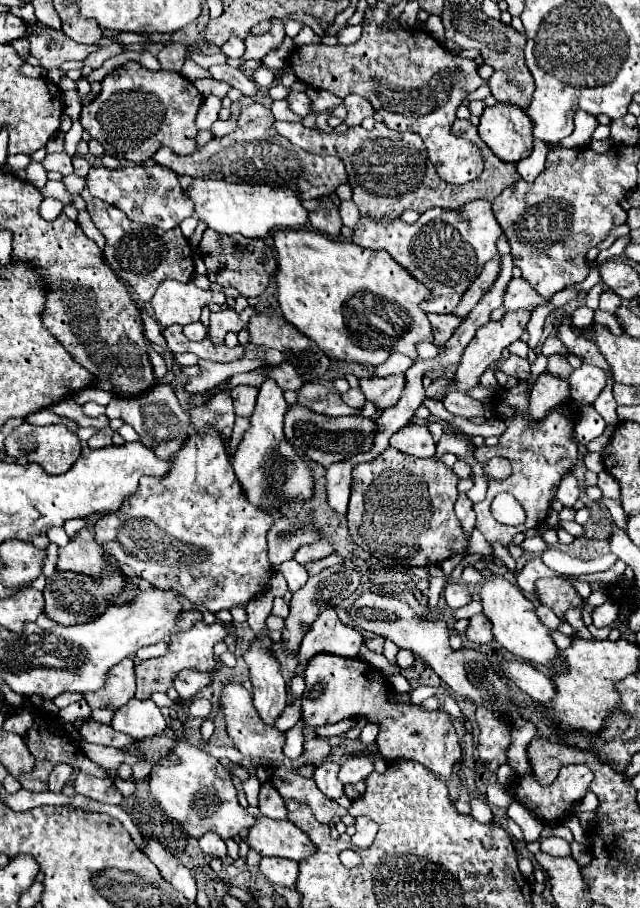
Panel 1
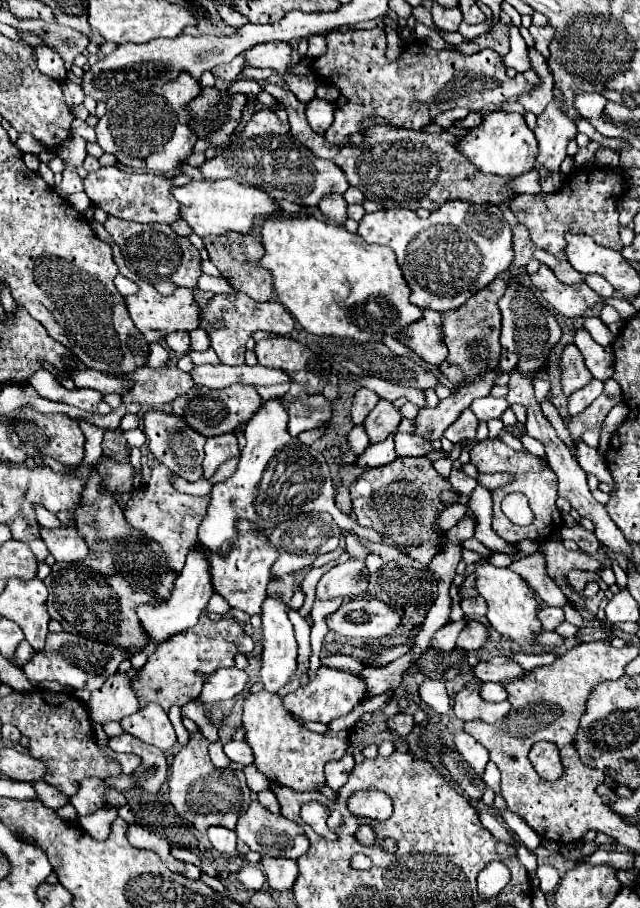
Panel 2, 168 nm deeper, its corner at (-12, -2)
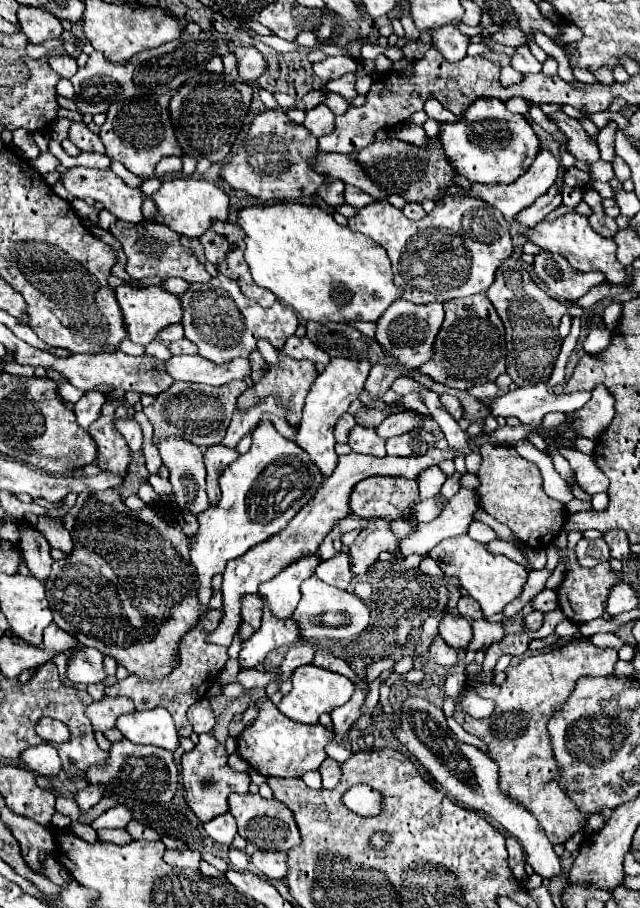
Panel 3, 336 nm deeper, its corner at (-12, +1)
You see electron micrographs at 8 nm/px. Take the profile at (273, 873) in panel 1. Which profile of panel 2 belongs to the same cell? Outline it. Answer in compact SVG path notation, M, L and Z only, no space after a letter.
M262 857L262 867L266 881L272 889L276 891L290 891L296 877L298 877L298 867L296 861L290 859L280 859L280 857Z

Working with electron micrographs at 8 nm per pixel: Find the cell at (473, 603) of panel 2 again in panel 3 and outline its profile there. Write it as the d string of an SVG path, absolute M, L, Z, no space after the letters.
M464 594L464 596L460 598L458 610L460 610L462 616L468 616L468 618L472 618L472 620L484 618L484 616L482 616L482 610L480 610L480 606L478 606L478 602L476 602L474 598L470 598L468 594Z

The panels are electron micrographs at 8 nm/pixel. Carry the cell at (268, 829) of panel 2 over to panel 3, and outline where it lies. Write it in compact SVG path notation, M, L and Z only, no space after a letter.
M230 794L228 802L230 802L230 814L236 818L238 824L238 834L248 842L252 842L258 850L288 852L290 848L302 842L294 814L282 802L274 798L264 800L258 794Z

